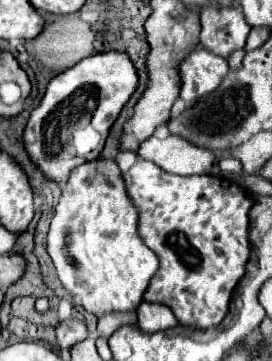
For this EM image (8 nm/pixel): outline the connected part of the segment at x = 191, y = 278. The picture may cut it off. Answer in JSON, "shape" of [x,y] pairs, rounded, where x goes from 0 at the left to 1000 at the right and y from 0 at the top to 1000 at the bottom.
{"shape":[[[515,440],[493,463],[478,463],[478,474],[456,479],[456,512],[478,557],[500,562],[515,590],[515,623],[507,623],[515,662],[588,717],[588,745],[559,767],[529,812],[529,834],[574,834],[618,845],[647,873],[654,895],[684,906],[765,911],[824,889],[853,801],[904,756],[904,729],[919,712],[912,584],[934,562],[926,535],[882,518],[875,507],[816,490],[632,485],[588,468],[581,457],[551,457],[529,440]]]}

